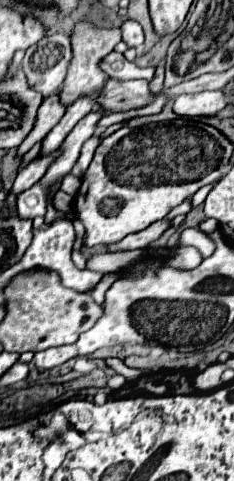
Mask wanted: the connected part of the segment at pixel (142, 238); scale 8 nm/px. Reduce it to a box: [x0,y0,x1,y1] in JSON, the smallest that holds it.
[82,221,170,255]

